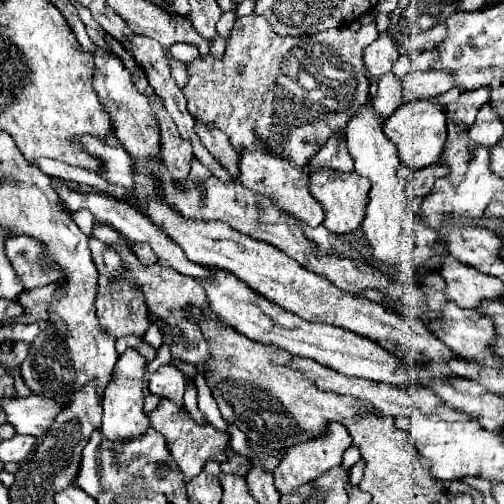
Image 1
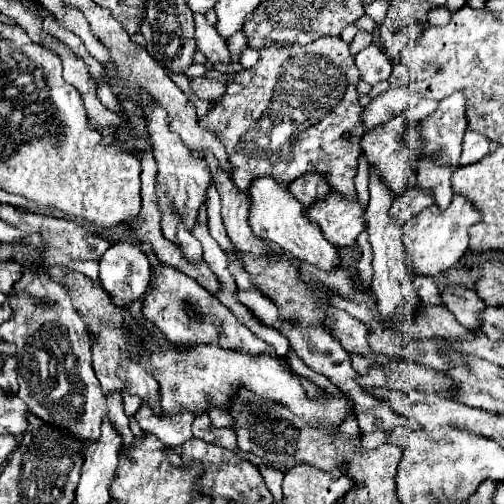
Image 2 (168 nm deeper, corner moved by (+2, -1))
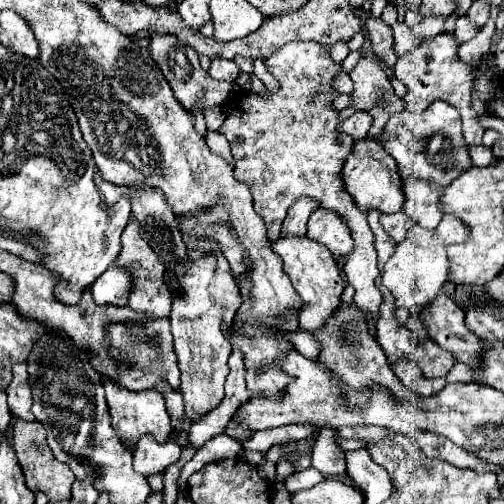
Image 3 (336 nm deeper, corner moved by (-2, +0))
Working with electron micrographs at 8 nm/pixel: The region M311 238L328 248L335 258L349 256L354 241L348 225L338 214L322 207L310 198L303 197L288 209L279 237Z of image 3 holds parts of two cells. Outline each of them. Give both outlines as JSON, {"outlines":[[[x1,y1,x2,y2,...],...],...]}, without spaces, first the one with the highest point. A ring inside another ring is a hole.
{"outlines":[[[303,197,288,209,286,219,282,223,279,237,303,237,306,234,306,223,310,215,318,207,318,203,310,198]],[[316,208,310,215,306,228,307,238,324,245,335,258,347,257,354,249,348,225,332,210]]]}

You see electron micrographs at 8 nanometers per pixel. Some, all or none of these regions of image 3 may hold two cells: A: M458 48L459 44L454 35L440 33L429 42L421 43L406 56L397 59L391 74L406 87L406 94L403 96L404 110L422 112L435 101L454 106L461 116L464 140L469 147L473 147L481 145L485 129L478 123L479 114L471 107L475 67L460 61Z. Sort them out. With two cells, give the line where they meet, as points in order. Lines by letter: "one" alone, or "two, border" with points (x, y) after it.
A: one

